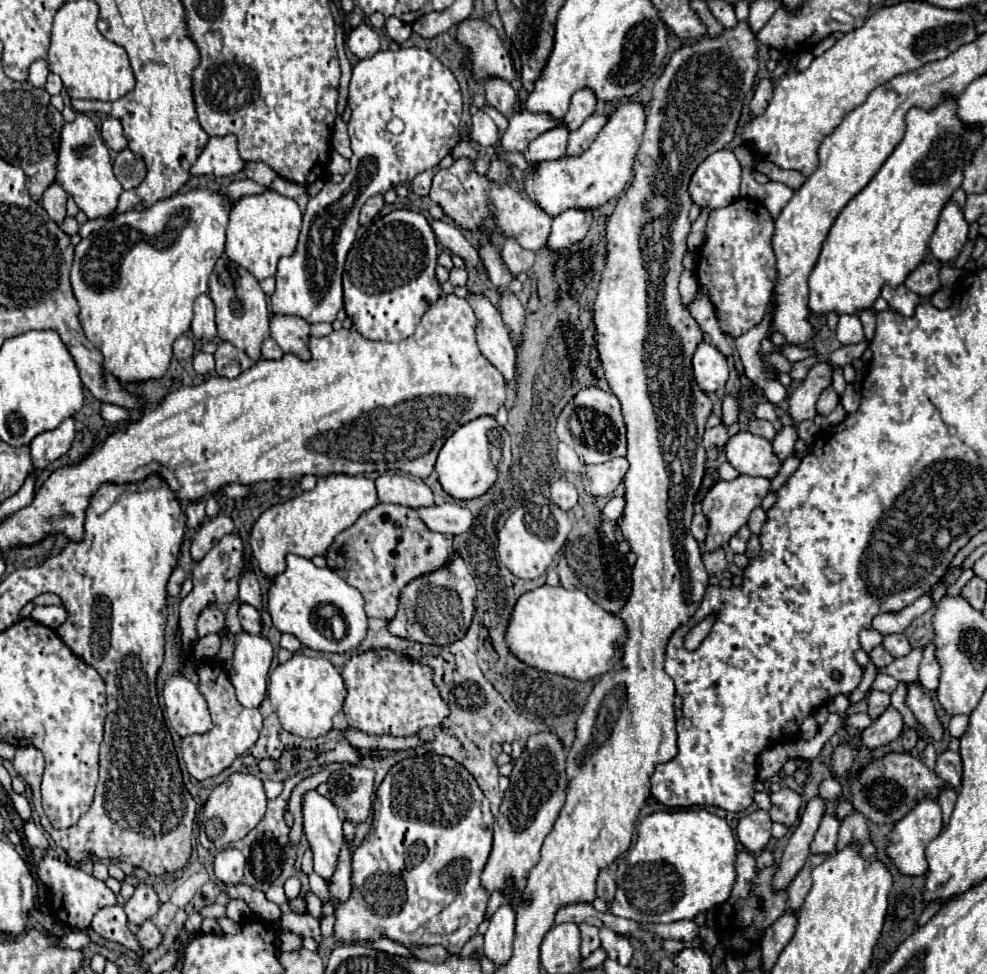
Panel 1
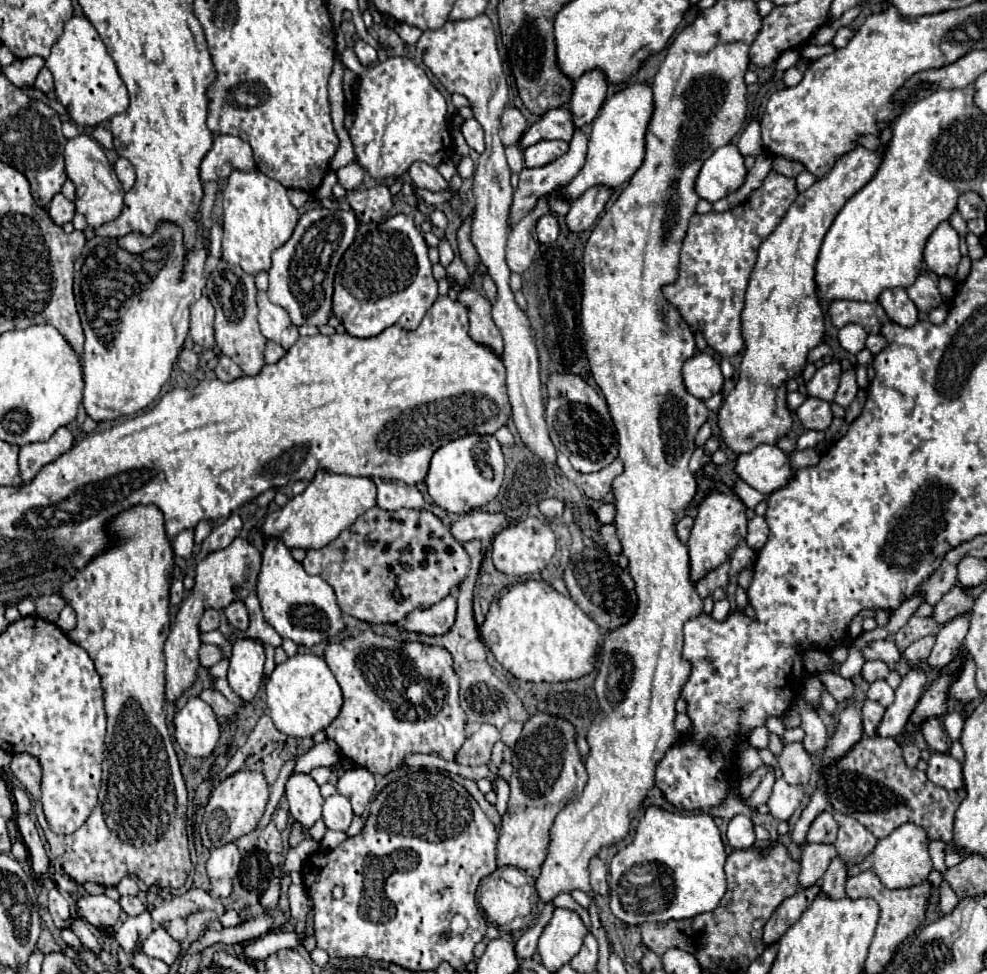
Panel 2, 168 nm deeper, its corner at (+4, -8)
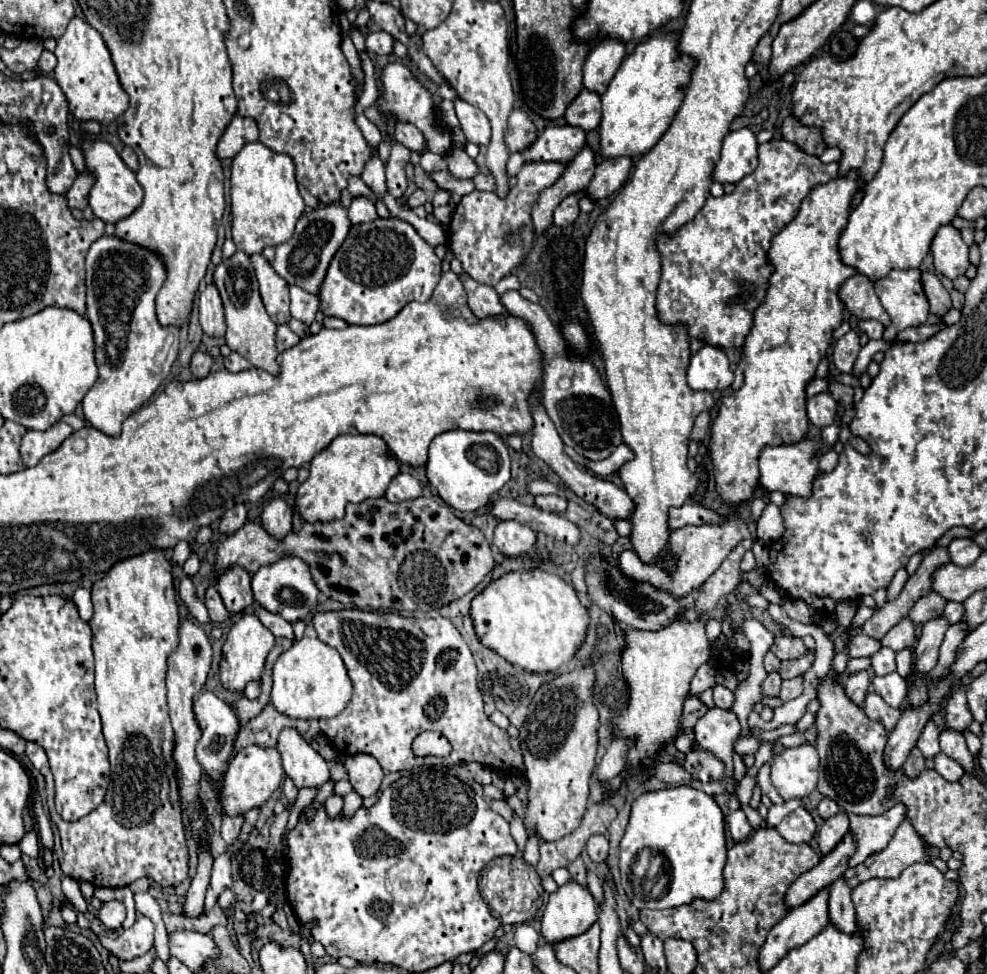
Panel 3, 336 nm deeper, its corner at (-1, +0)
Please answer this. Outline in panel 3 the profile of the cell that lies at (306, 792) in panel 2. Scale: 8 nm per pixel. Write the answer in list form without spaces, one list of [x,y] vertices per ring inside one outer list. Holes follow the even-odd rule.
[[[283,729],[277,749],[283,757],[283,769],[287,777],[293,779],[297,789],[321,789],[329,781],[327,761],[313,751],[313,747],[295,729]]]

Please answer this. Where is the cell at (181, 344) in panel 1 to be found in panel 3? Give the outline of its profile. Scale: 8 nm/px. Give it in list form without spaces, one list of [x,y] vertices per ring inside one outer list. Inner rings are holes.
[[[195,351],[193,353],[193,357],[191,357],[191,371],[193,371],[193,375],[197,377],[197,379],[201,379],[201,377],[207,377],[209,375],[209,371],[211,371],[211,365],[213,365],[213,359],[207,355],[207,353],[203,353],[203,351]]]

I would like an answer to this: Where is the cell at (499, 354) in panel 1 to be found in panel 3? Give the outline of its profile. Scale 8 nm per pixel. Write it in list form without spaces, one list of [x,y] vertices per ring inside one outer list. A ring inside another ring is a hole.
[[[467,273],[461,275],[461,283],[463,283],[465,293],[467,293],[469,309],[473,311],[473,315],[477,319],[497,317],[497,315],[505,315],[507,313],[507,309],[503,309],[503,303],[499,299],[497,291],[491,285],[477,283]]]

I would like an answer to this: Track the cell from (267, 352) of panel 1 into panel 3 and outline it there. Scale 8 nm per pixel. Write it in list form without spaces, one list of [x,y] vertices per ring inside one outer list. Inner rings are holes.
[[[279,325],[277,327],[277,351],[283,353],[287,349],[291,349],[293,345],[299,343],[299,337],[287,327],[287,325]]]

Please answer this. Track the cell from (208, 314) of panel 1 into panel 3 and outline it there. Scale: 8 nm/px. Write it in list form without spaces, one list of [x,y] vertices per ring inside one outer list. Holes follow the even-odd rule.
[[[207,285],[199,295],[199,323],[203,327],[203,333],[209,337],[225,335],[223,305],[215,285]]]

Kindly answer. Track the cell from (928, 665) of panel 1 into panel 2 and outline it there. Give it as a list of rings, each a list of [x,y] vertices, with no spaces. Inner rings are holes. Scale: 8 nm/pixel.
[[[962,613],[958,617],[954,617],[954,621],[948,621],[936,639],[936,645],[928,657],[928,667],[930,669],[942,669],[946,667],[958,653],[958,649],[962,649],[964,645],[964,637],[970,629],[970,613]]]

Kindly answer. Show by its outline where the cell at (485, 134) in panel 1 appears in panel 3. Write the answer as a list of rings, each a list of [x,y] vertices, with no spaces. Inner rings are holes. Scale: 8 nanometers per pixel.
[[[461,99],[455,101],[455,111],[457,111],[459,123],[461,123],[461,129],[467,137],[467,141],[471,141],[475,145],[487,145],[491,139],[491,125],[487,121],[487,115],[481,109],[477,109]]]

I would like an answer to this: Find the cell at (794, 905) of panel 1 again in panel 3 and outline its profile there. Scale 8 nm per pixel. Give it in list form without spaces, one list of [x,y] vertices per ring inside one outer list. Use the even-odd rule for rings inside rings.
[[[839,813],[839,817],[831,817],[831,821],[825,821],[817,833],[817,843],[819,843],[821,853],[823,855],[831,853],[843,841],[847,833],[849,833],[847,813]]]

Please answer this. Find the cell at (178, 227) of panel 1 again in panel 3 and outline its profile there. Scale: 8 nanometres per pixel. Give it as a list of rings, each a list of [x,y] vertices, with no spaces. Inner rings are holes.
[[[115,235],[99,237],[85,259],[85,285],[87,285],[87,319],[95,335],[95,361],[99,369],[97,383],[83,397],[85,419],[107,435],[119,435],[121,423],[135,409],[145,405],[157,387],[165,381],[173,361],[179,355],[179,333],[177,325],[161,325],[155,311],[155,297],[167,279],[167,267],[159,253],[123,241]]]

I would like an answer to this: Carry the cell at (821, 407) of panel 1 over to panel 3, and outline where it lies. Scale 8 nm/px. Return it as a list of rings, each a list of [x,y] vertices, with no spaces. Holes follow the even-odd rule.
[[[819,393],[819,395],[813,395],[807,399],[809,421],[817,427],[831,425],[833,417],[835,417],[835,409],[837,409],[837,403],[831,397],[831,393]]]

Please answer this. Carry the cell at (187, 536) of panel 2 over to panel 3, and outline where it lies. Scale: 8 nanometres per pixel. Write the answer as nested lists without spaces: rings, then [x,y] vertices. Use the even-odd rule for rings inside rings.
[[[179,541],[179,543],[173,547],[173,561],[175,561],[175,563],[183,565],[183,563],[189,559],[189,555],[191,555],[191,543]]]

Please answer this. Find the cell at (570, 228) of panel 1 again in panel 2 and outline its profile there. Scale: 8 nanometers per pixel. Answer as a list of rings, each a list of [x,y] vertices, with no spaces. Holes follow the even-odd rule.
[[[588,189],[586,193],[582,193],[582,197],[578,197],[578,201],[572,201],[572,207],[566,215],[568,229],[574,233],[590,229],[606,207],[610,195],[612,189]]]

